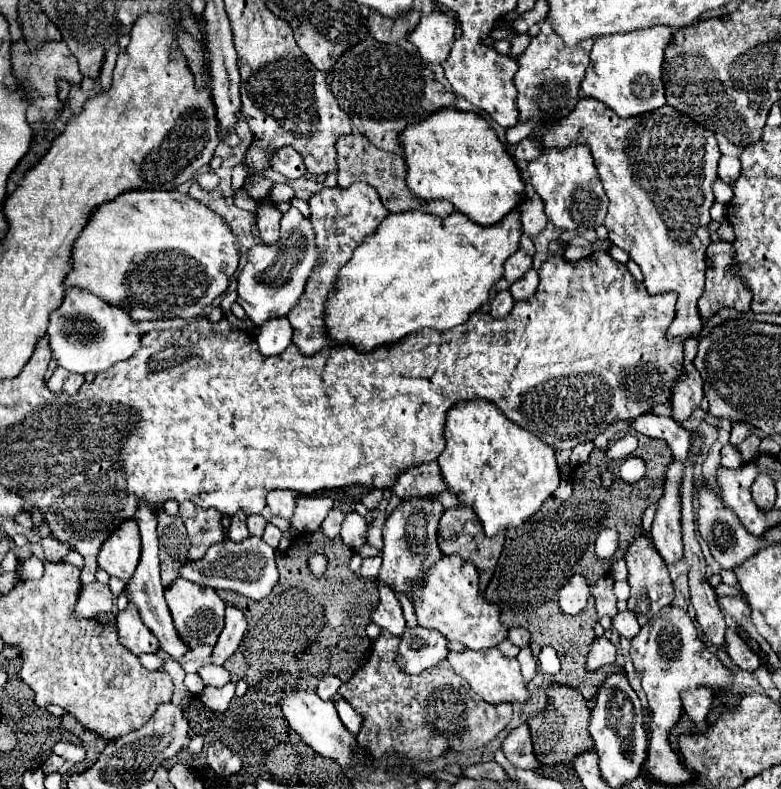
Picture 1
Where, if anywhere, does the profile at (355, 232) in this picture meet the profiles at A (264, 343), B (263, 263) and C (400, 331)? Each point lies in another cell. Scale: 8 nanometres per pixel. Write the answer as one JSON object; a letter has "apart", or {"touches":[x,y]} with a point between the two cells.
{"A":{"touches":[291,328]},"B":{"touches":[311,269]},"C":{"touches":[335,277]}}

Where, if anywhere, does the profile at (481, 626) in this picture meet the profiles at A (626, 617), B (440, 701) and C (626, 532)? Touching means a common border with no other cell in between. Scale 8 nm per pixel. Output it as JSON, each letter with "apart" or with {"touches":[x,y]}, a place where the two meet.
{"A":"apart","B":"apart","C":{"touches":[498,607]}}

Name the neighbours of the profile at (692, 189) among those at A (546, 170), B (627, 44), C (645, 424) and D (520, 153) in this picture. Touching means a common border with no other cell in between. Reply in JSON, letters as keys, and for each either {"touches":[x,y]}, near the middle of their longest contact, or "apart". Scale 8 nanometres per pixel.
{"A":{"touches":[595,168]},"B":{"touches":[616,113]},"C":{"touches":[675,421]},"D":{"touches":[522,139]}}

